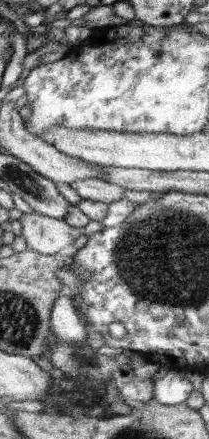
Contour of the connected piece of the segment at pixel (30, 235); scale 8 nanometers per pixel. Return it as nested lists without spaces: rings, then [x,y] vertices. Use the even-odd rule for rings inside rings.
[[[22,213],[22,236],[28,249],[45,255],[72,252],[72,243],[84,234],[84,229],[70,226],[64,220],[58,220],[43,214]]]

